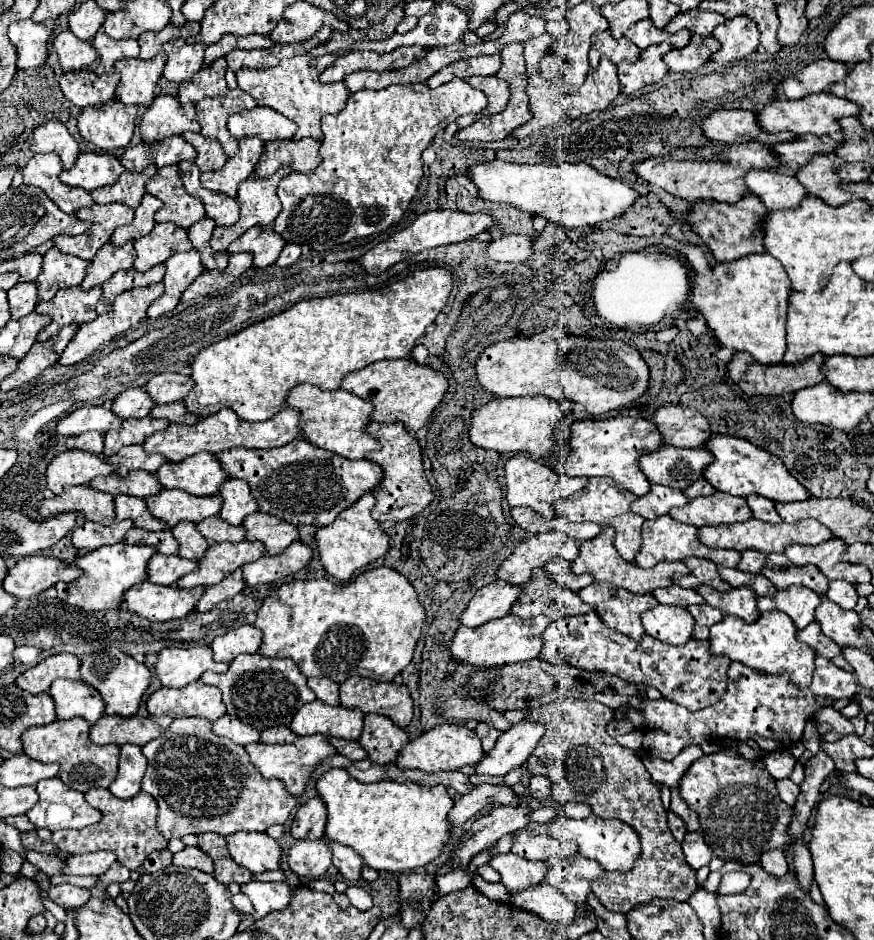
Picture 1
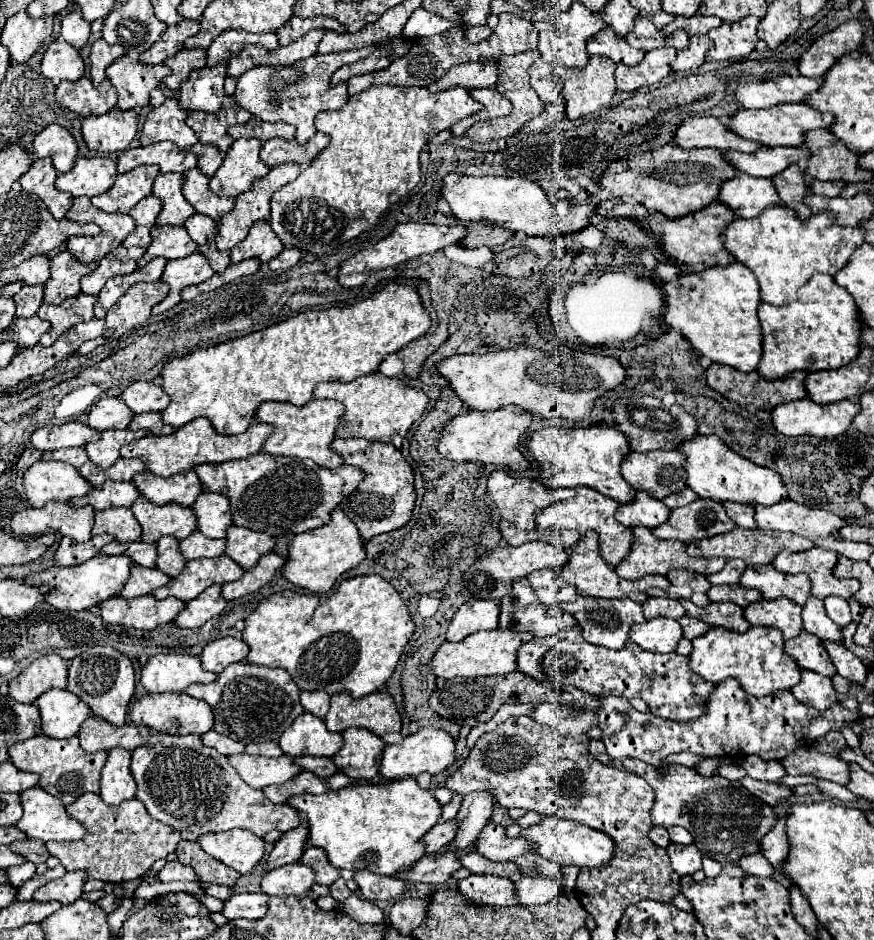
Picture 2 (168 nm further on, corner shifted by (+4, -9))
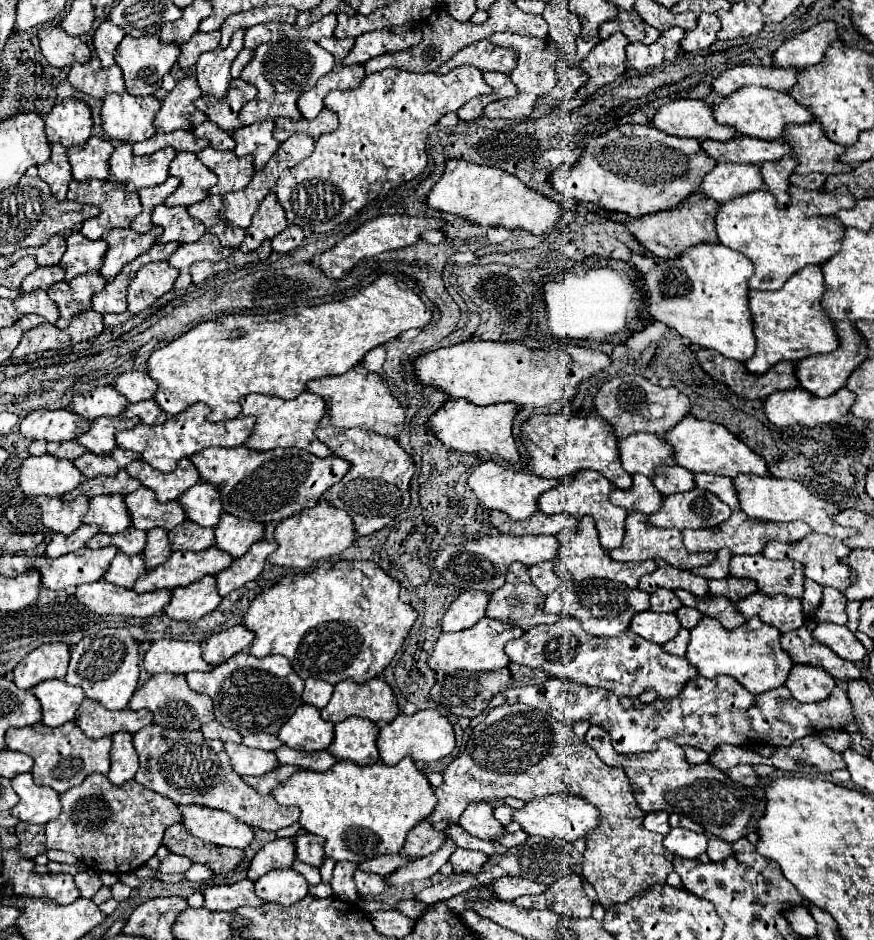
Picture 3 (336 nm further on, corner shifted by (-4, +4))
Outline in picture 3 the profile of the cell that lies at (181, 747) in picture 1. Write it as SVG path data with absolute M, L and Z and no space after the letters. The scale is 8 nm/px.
M150 724L134 734L134 748L140 756L140 768L134 780L144 788L170 798L178 806L200 804L224 810L238 820L268 832L290 826L300 818L300 810L294 806L280 806L272 794L262 796L252 790L242 776L232 770L232 764L224 754L224 742L202 738L200 730L168 730L160 724Z

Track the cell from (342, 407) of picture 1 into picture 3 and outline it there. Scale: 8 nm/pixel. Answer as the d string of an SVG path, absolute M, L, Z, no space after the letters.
M302 392L294 400L272 398L266 394L248 394L240 404L242 404L242 416L256 416L256 428L246 444L248 448L274 450L276 446L282 446L282 448L296 446L320 458L328 458L332 454L332 450L328 450L328 446L324 446L324 442L320 442L314 434L316 428L320 426L320 418L324 418L324 412L326 412L326 402L320 400L316 394Z

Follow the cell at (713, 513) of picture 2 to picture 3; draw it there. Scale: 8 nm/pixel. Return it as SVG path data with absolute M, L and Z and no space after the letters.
M692 490L666 496L662 508L648 516L658 528L712 528L732 516L732 510L720 498L706 490Z

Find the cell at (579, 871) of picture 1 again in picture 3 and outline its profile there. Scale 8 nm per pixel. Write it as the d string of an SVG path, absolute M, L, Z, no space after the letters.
M500 878L492 882L492 886L496 892L496 898L502 898L502 900L514 900L526 894L544 894L544 888L548 888L546 884L532 882L528 878Z

